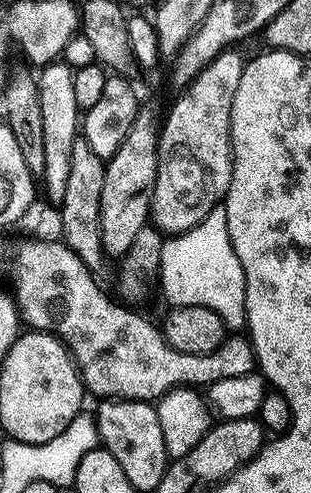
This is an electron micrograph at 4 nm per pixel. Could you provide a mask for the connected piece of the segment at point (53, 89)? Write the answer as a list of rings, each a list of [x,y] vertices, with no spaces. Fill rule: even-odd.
[[[65,62],[50,63],[41,69],[39,100],[43,106],[44,147],[47,155],[47,172],[44,183],[47,184],[51,196],[56,202],[65,197],[69,180],[72,154],[75,144],[80,140],[80,109],[76,102],[75,69]],[[79,115],[79,116],[78,116]]]

